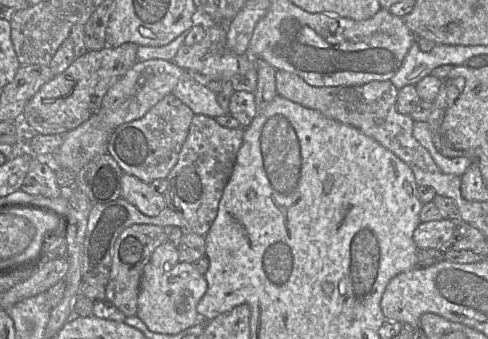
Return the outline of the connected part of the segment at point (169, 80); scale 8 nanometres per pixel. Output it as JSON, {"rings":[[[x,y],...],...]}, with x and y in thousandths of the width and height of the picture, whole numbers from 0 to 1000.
{"rings":[[[309,174],[279,183],[275,195],[234,245],[213,283],[201,336],[213,345],[227,381],[291,348],[316,310],[344,277],[350,277],[359,254],[373,236],[391,227],[381,204],[367,201],[355,180],[334,174]]]}

